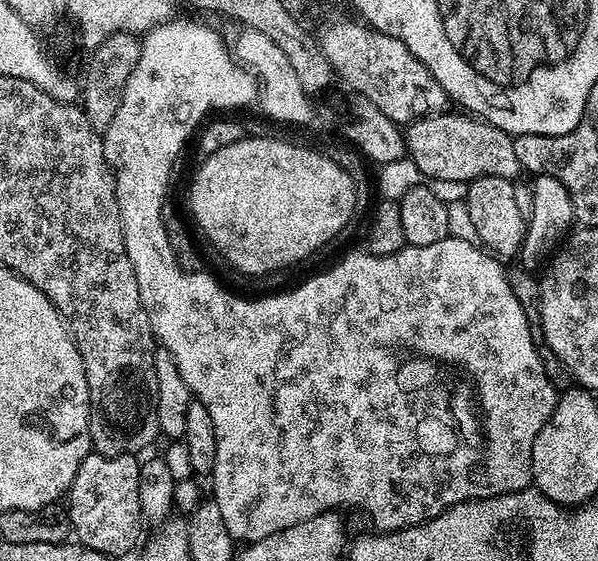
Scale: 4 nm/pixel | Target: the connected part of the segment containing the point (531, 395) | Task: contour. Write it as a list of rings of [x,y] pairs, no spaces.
[[[174,16],[171,21],[159,24],[141,38],[139,64],[135,64],[135,72],[131,72],[131,80],[127,80],[127,88],[123,92],[119,112],[115,112],[115,120],[111,120],[103,132],[105,158],[109,161],[117,185],[117,203],[127,260],[131,260],[131,268],[135,268],[139,300],[143,300],[143,308],[151,320],[153,337],[160,349],[175,356],[179,376],[183,376],[190,395],[201,402],[203,408],[207,408],[215,424],[215,468],[211,475],[211,498],[219,504],[219,513],[223,515],[223,524],[227,524],[227,532],[241,544],[258,542],[267,536],[275,536],[275,532],[283,532],[283,528],[291,528],[291,524],[311,520],[311,516],[319,516],[328,510],[340,511],[341,506],[346,506],[349,510],[362,510],[369,517],[369,522],[373,525],[370,527],[374,531],[406,530],[423,525],[460,502],[494,498],[500,494],[530,489],[533,481],[535,436],[539,436],[543,424],[547,424],[559,391],[553,387],[551,380],[547,380],[547,372],[543,372],[527,316],[511,288],[506,267],[482,247],[472,247],[465,240],[448,237],[435,244],[406,244],[391,256],[350,252],[331,269],[306,278],[291,290],[270,292],[264,296],[252,296],[253,298],[240,298],[239,295],[224,290],[206,272],[192,274],[183,270],[175,260],[175,252],[171,252],[165,231],[165,193],[169,190],[169,177],[173,174],[173,165],[176,164],[185,141],[189,137],[192,139],[198,127],[206,121],[209,115],[205,114],[212,110],[233,112],[236,106],[249,106],[252,102],[254,105],[258,98],[257,79],[238,63],[227,42],[225,46],[219,31],[212,30],[207,23],[196,22],[193,18]]]

